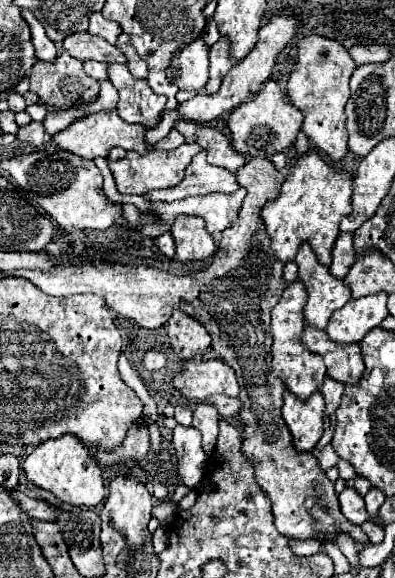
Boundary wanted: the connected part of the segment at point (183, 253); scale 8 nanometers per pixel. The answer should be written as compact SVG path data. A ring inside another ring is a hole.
M179 215L173 221L171 235L175 239L175 259L207 259L215 251L213 237L207 233L201 217L195 215Z

